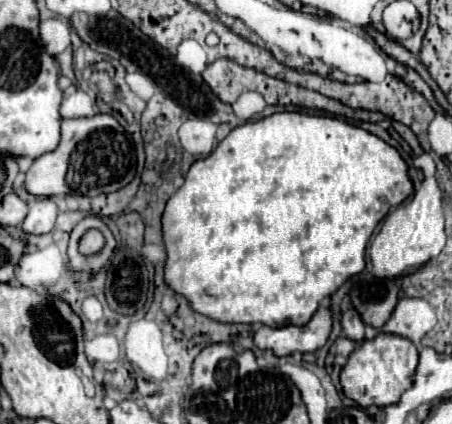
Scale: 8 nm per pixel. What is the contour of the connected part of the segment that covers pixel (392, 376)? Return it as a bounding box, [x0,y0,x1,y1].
[341,334,419,406]

